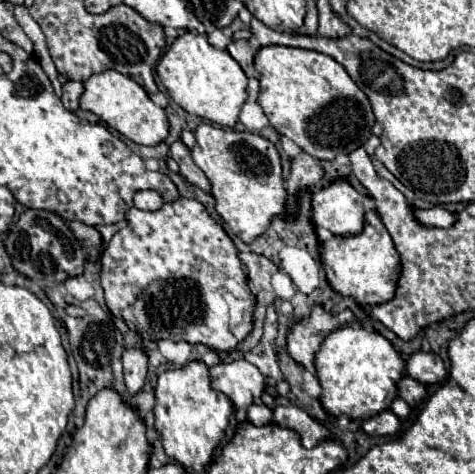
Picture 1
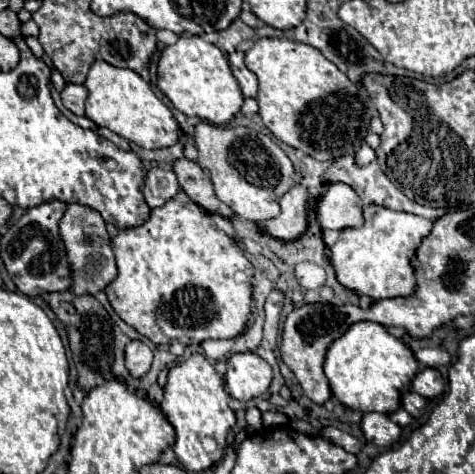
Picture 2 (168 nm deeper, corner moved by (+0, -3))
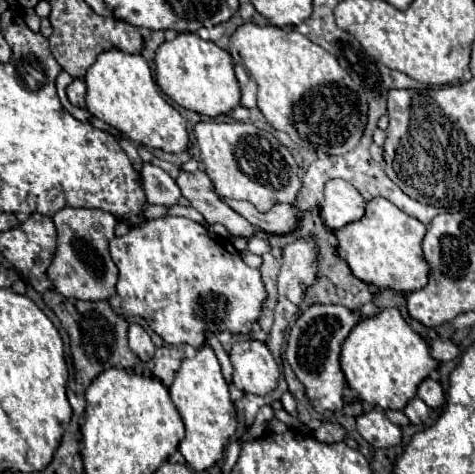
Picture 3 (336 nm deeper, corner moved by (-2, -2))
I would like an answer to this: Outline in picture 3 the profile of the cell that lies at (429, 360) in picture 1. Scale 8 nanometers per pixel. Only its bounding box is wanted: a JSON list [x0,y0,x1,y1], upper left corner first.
[417,379,445,407]

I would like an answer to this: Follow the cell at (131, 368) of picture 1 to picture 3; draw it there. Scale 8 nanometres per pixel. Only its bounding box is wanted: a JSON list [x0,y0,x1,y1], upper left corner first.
[129,325,155,361]

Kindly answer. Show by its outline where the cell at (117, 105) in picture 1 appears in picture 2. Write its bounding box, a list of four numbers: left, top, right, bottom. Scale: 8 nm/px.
[85,60,179,150]

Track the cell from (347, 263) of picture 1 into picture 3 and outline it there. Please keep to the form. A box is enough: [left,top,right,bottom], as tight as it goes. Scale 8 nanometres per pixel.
[335,197,429,293]

